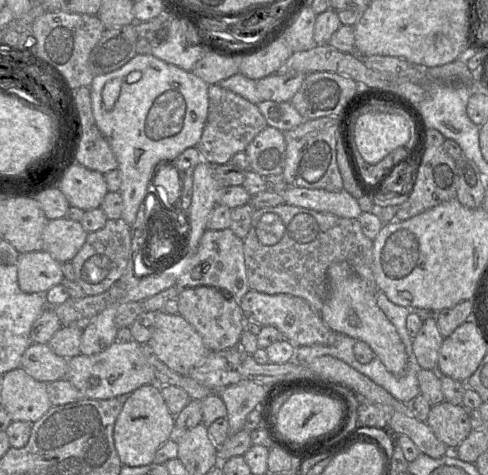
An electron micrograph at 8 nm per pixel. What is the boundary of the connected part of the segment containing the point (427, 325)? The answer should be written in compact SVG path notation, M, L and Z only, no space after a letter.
M436 317L423 321L422 327L412 340L413 353L421 369L436 370L440 347L443 342Z

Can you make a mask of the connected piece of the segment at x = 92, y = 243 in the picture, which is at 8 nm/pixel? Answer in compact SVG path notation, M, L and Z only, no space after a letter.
M107 219L106 224L87 238L71 260L75 273L75 282L82 288L86 296L99 295L107 291L124 273L131 250L131 227L123 220Z

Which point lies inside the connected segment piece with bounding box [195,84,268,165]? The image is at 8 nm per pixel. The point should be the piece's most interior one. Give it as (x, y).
(232, 122)

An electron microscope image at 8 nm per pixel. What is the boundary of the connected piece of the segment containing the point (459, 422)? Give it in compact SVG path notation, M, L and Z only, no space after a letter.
M447 401L431 406L426 423L450 450L455 450L472 431L468 410Z

